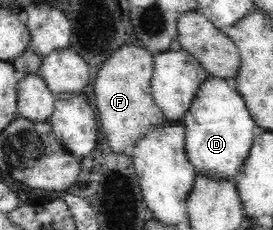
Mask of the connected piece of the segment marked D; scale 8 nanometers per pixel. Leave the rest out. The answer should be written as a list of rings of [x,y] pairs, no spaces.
[[[207,76],[201,82],[181,123],[185,129],[185,152],[199,176],[228,177],[235,182],[255,136],[255,121],[245,99],[232,82],[224,77]]]

